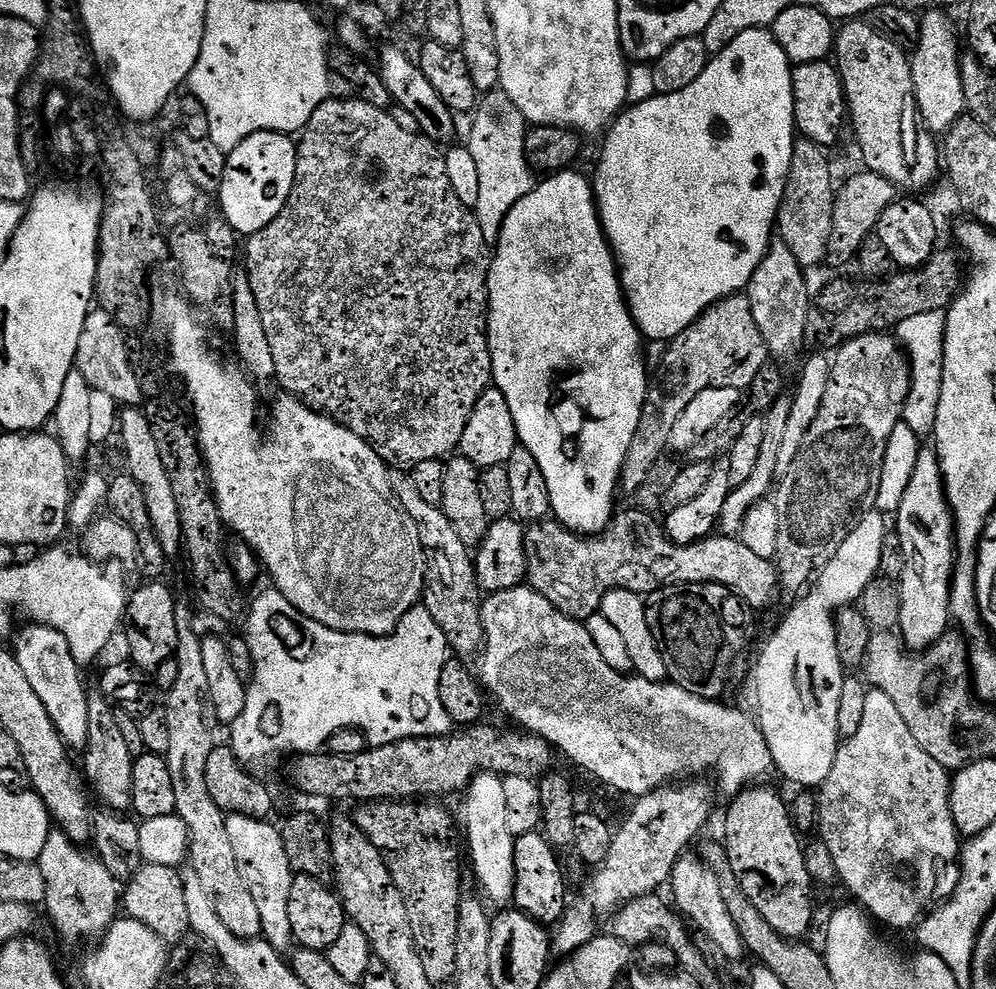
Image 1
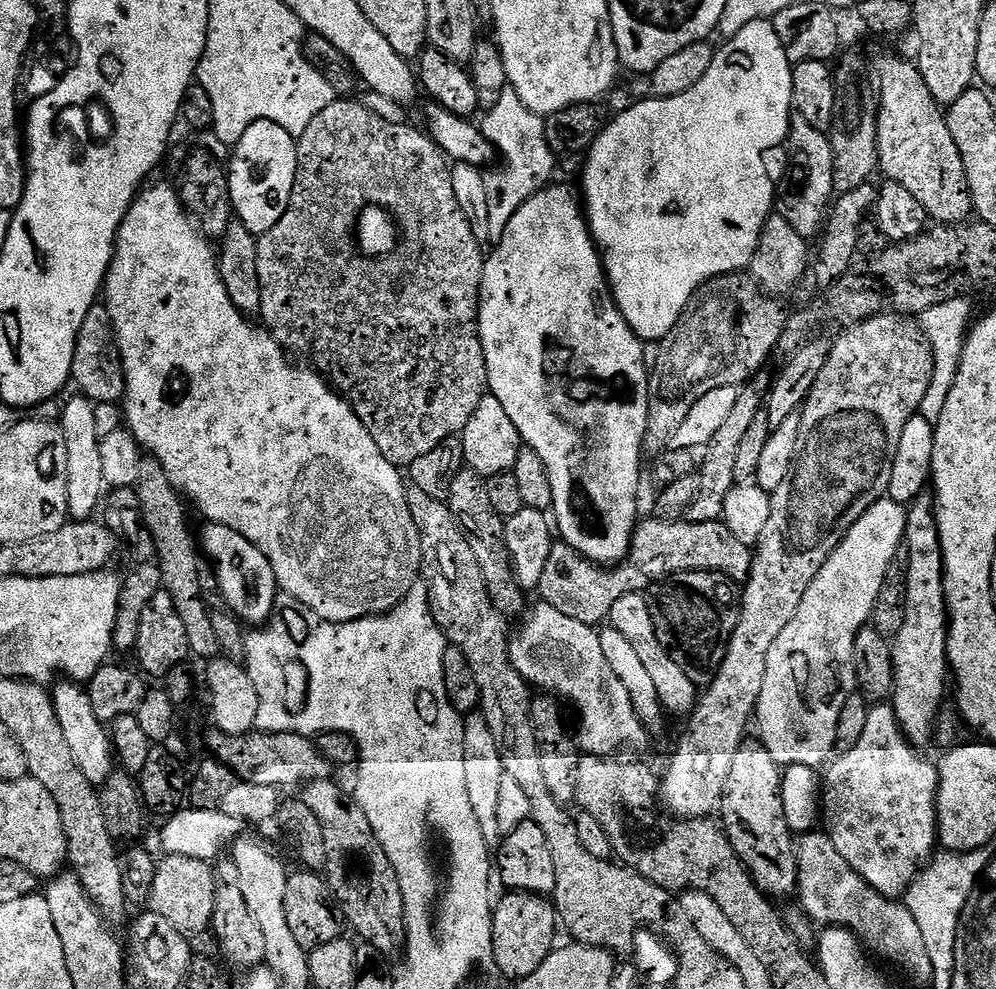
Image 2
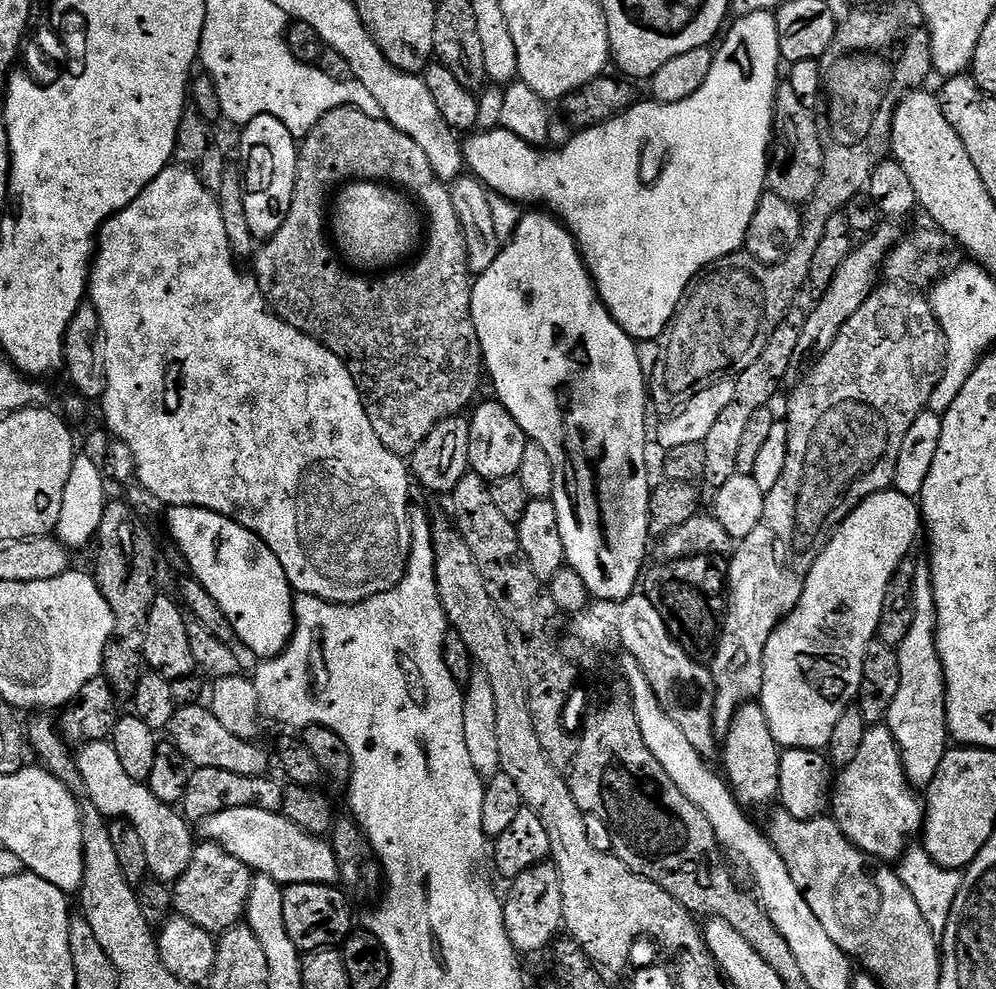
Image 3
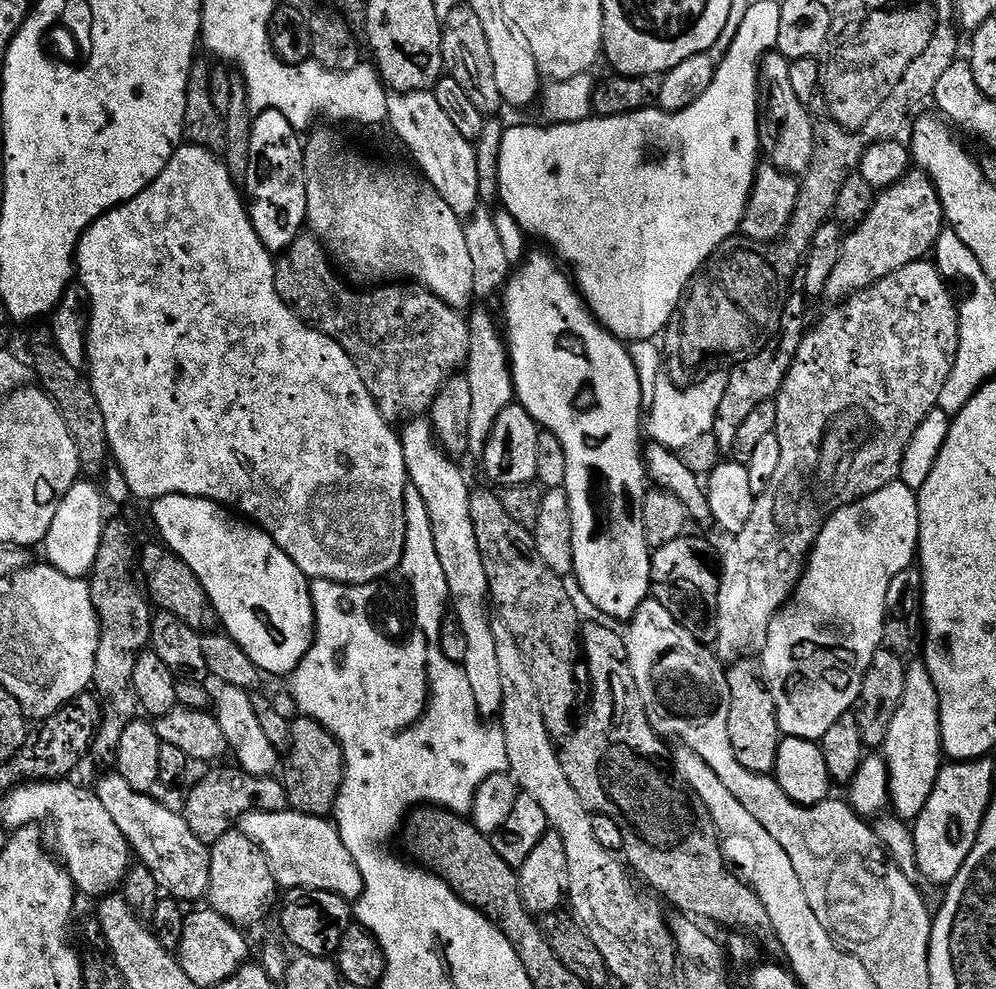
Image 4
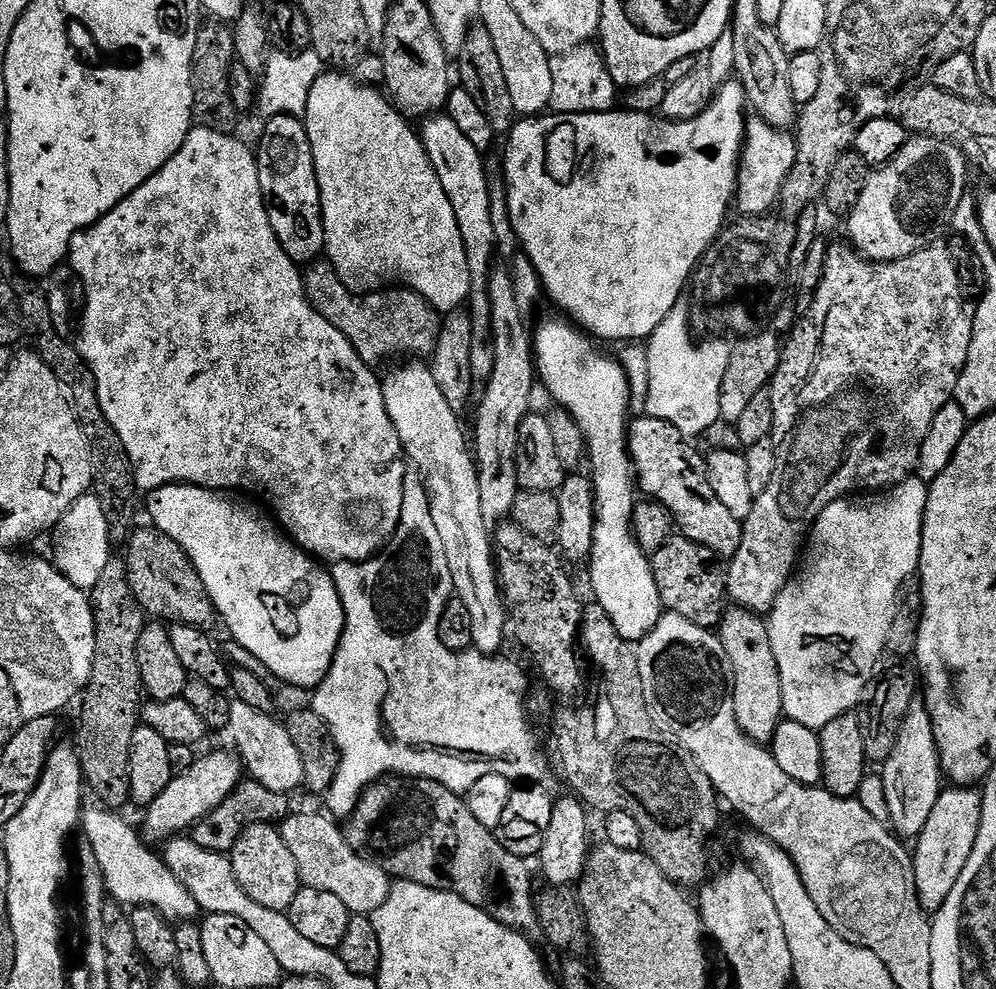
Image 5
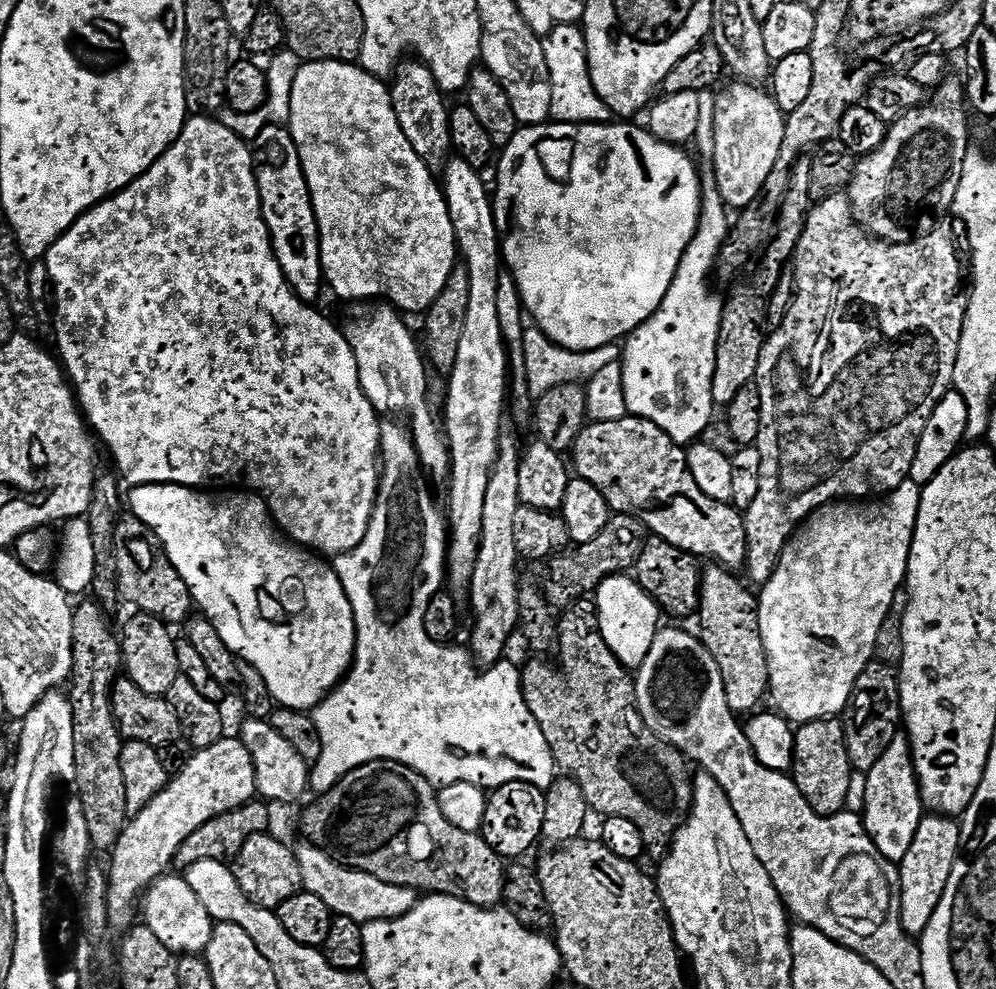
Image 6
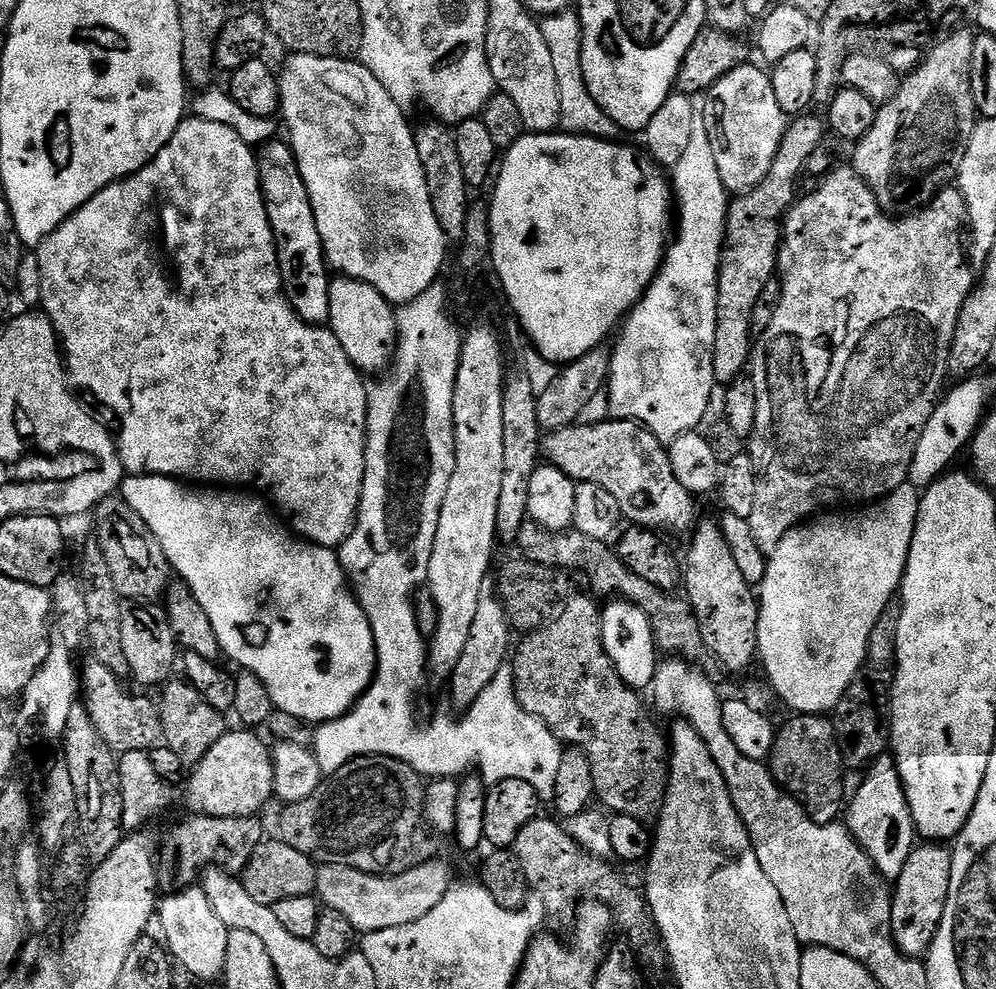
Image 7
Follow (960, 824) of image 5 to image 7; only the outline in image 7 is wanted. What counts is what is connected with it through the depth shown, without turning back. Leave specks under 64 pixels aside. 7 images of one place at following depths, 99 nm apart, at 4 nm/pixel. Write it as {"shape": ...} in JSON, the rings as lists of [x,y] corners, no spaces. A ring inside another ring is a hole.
{"shape":[[[921,843],[906,858],[906,866],[902,866],[902,874],[892,888],[892,937],[906,955],[924,958],[931,950],[946,910],[951,873],[952,853],[943,843]]]}

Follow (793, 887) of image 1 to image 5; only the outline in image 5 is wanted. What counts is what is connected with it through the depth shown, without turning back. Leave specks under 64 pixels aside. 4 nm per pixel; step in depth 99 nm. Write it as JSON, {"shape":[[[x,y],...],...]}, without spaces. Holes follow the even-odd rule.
{"shape":[[[731,611],[725,614],[724,621],[720,624],[721,657],[719,656],[722,675],[730,693],[730,716],[735,720],[741,736],[757,745],[767,745],[780,727],[784,711],[780,697],[780,677],[776,674],[772,648],[768,645],[768,630],[763,623],[756,624],[755,615]]]}

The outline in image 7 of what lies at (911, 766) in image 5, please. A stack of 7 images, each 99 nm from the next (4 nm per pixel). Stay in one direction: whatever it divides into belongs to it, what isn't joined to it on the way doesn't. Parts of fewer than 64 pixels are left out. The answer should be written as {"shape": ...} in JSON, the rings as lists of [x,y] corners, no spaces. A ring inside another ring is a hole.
{"shape":[[[885,754],[877,758],[863,775],[861,789],[858,794],[850,796],[846,804],[846,827],[871,858],[876,871],[885,880],[895,882],[902,874],[902,866],[906,866],[906,858],[910,858],[918,840],[910,806],[900,781],[900,771],[895,759]]]}

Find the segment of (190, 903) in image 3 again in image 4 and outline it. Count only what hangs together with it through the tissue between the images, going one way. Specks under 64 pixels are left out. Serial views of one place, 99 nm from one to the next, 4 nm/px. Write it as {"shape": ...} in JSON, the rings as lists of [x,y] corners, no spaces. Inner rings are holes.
{"shape":[[[239,830],[222,834],[222,838],[211,845],[210,851],[210,886],[206,900],[212,903],[209,904],[211,911],[222,914],[241,930],[262,923],[278,900],[278,885],[266,854]]]}

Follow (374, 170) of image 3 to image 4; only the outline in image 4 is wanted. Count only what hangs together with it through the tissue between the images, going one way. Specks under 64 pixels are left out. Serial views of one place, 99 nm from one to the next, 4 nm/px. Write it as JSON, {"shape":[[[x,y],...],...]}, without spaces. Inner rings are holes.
{"shape":[[[311,234],[300,235],[276,260],[276,289],[309,328],[334,338],[334,342],[346,350],[358,374],[362,374],[362,382],[366,382],[370,398],[374,398],[381,414],[389,422],[423,417],[431,409],[440,387],[468,363],[470,330],[467,319],[457,309],[412,282],[393,282],[371,290],[349,286],[334,271],[333,261],[324,245]]]}

